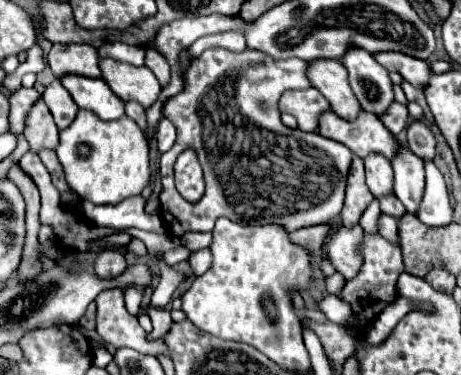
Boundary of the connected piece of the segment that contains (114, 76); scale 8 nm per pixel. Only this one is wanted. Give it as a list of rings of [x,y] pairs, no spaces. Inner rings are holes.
[[[101,59],[99,67],[103,73],[103,81],[107,81],[111,91],[119,99],[137,101],[145,109],[149,109],[159,99],[161,85],[145,65],[135,67],[115,59]]]

